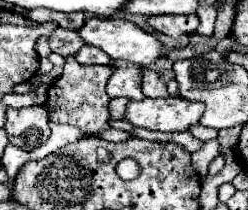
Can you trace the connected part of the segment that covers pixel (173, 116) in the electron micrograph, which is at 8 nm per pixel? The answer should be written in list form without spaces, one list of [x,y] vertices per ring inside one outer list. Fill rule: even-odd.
[[[145,98],[145,100],[129,100],[127,110],[125,110],[125,120],[131,122],[135,128],[147,128],[147,130],[157,130],[157,132],[183,132],[189,130],[193,124],[199,122],[205,106],[201,102],[185,102],[183,98]]]

